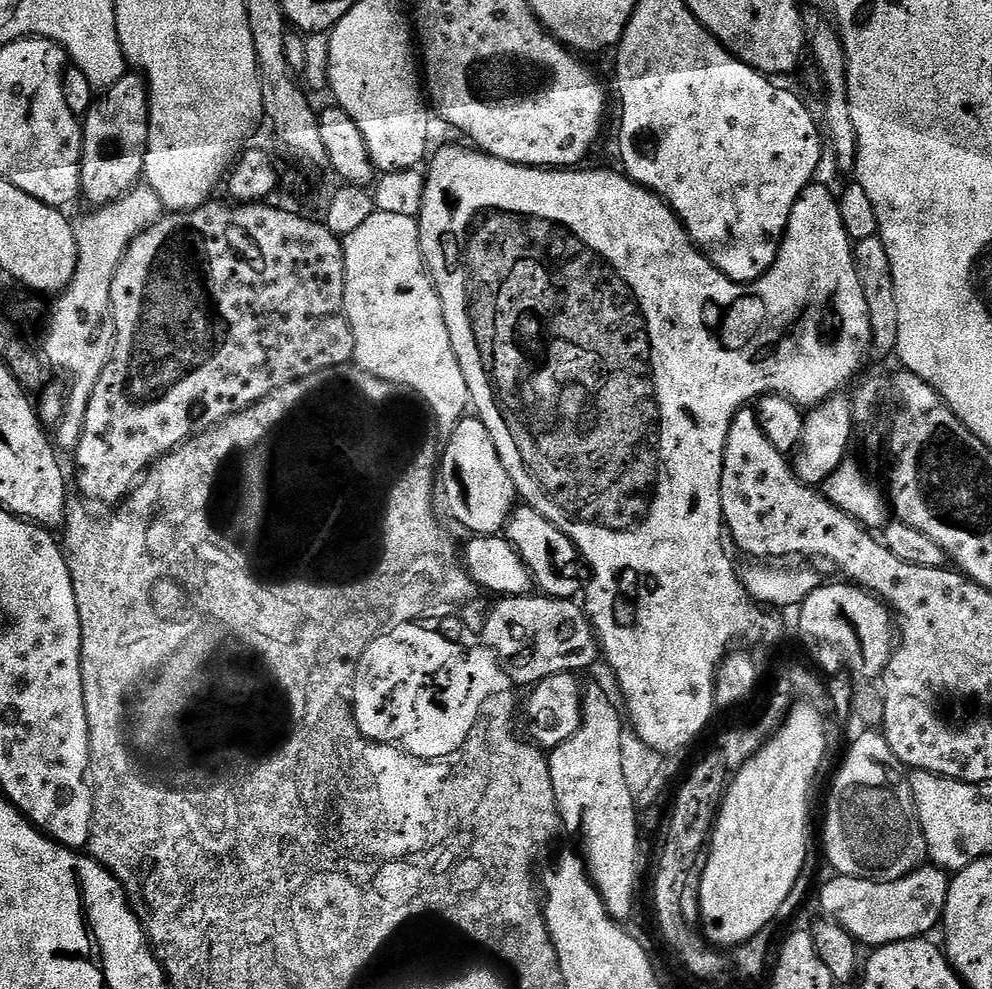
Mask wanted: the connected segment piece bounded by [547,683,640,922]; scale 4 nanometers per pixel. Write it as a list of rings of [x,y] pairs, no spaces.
[[[585,683],[580,693],[578,730],[573,736],[566,738],[566,742],[551,749],[547,757],[552,794],[556,797],[556,807],[560,809],[563,827],[576,828],[580,824],[580,844],[584,847],[582,859],[606,910],[617,922],[624,922],[631,914],[632,907],[636,904],[636,883],[640,880],[640,832],[636,829],[638,809],[632,797],[633,785],[622,774],[621,737],[625,729],[626,724],[617,701],[615,704],[604,693],[602,685]]]

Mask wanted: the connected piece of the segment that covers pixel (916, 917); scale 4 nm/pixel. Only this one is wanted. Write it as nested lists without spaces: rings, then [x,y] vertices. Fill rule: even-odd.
[[[921,866],[897,880],[863,880],[839,874],[831,878],[820,888],[821,913],[841,924],[861,945],[869,944],[869,949],[927,937],[928,931],[943,921],[950,876],[939,866]]]

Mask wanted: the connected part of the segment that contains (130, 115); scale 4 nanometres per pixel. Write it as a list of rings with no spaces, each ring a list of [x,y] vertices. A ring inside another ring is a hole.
[[[125,74],[122,78],[118,78],[118,82],[114,82],[114,86],[103,89],[93,99],[90,110],[82,117],[82,131],[84,133],[84,141],[82,142],[82,150],[84,153],[80,155],[80,190],[83,199],[88,199],[92,206],[103,206],[112,204],[115,200],[120,200],[132,188],[137,187],[141,183],[144,174],[144,151],[146,150],[146,142],[148,141],[148,89],[145,81],[136,74]]]

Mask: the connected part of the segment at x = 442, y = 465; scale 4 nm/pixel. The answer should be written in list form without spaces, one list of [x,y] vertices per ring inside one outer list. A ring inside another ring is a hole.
[[[465,418],[451,425],[448,445],[438,460],[438,484],[444,488],[444,500],[452,516],[472,534],[497,535],[507,525],[517,503],[516,487],[494,450],[494,442],[484,423],[478,418]],[[472,419],[472,420],[471,420]],[[500,528],[500,529],[499,529]]]

